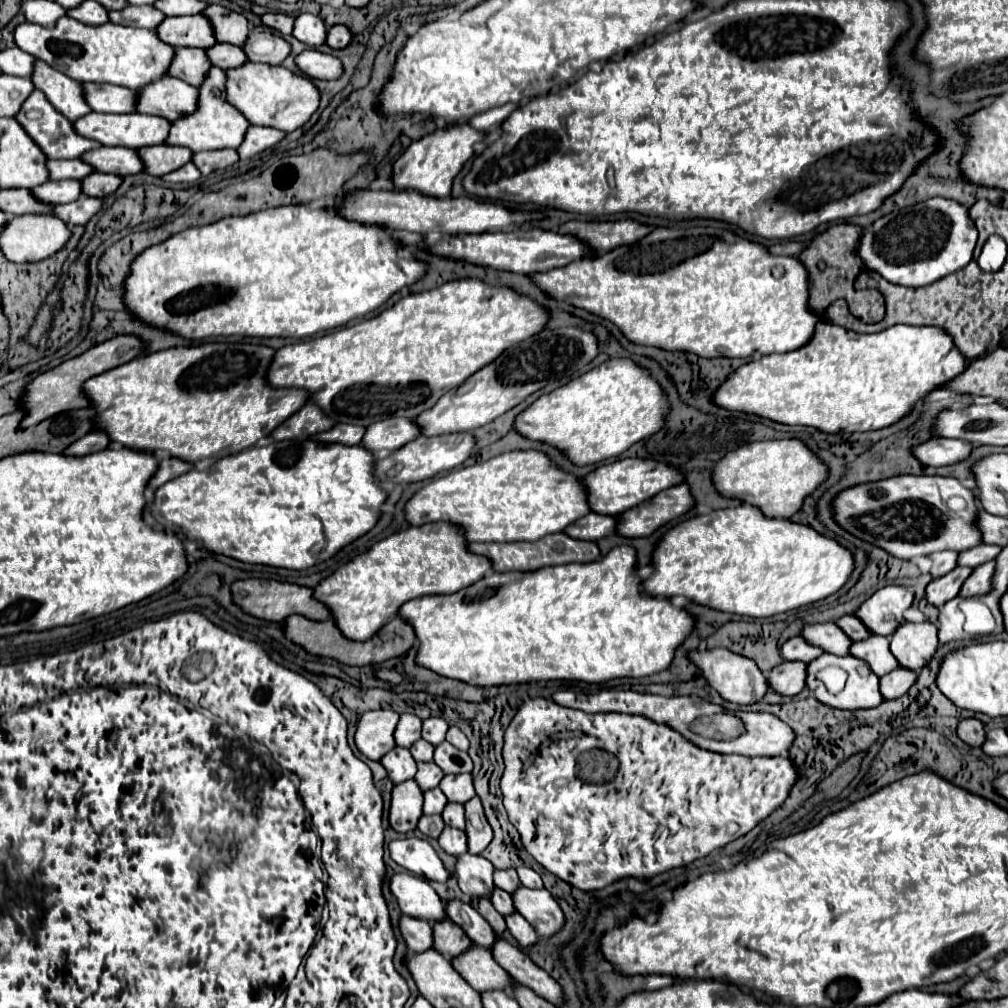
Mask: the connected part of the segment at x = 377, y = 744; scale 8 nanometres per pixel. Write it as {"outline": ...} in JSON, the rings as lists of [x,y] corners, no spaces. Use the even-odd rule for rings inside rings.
{"outline":[[[367,711],[359,719],[357,733],[355,733],[355,745],[357,749],[373,759],[379,761],[387,751],[395,747],[393,731],[397,727],[399,713],[395,711]]]}

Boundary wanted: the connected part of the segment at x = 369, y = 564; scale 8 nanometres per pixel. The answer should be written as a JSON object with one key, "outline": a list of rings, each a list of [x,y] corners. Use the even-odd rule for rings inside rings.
{"outline":[[[429,523],[409,527],[375,543],[369,551],[357,555],[325,577],[313,589],[313,597],[329,607],[337,629],[345,637],[365,641],[375,635],[387,619],[395,617],[397,609],[405,601],[421,595],[457,593],[489,571],[491,563],[487,557],[467,551],[467,543],[459,527],[449,523]]]}

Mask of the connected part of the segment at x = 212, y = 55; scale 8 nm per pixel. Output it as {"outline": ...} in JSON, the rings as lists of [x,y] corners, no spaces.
{"outline":[[[215,43],[213,47],[205,49],[205,55],[209,55],[209,63],[221,69],[233,69],[245,63],[245,53],[241,47],[233,47],[229,43]]]}

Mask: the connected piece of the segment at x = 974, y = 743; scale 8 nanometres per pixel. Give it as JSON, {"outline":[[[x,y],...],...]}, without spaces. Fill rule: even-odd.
{"outline":[[[963,719],[957,725],[957,735],[961,741],[965,741],[971,747],[981,747],[981,743],[985,741],[985,729],[983,723],[977,719]]]}

